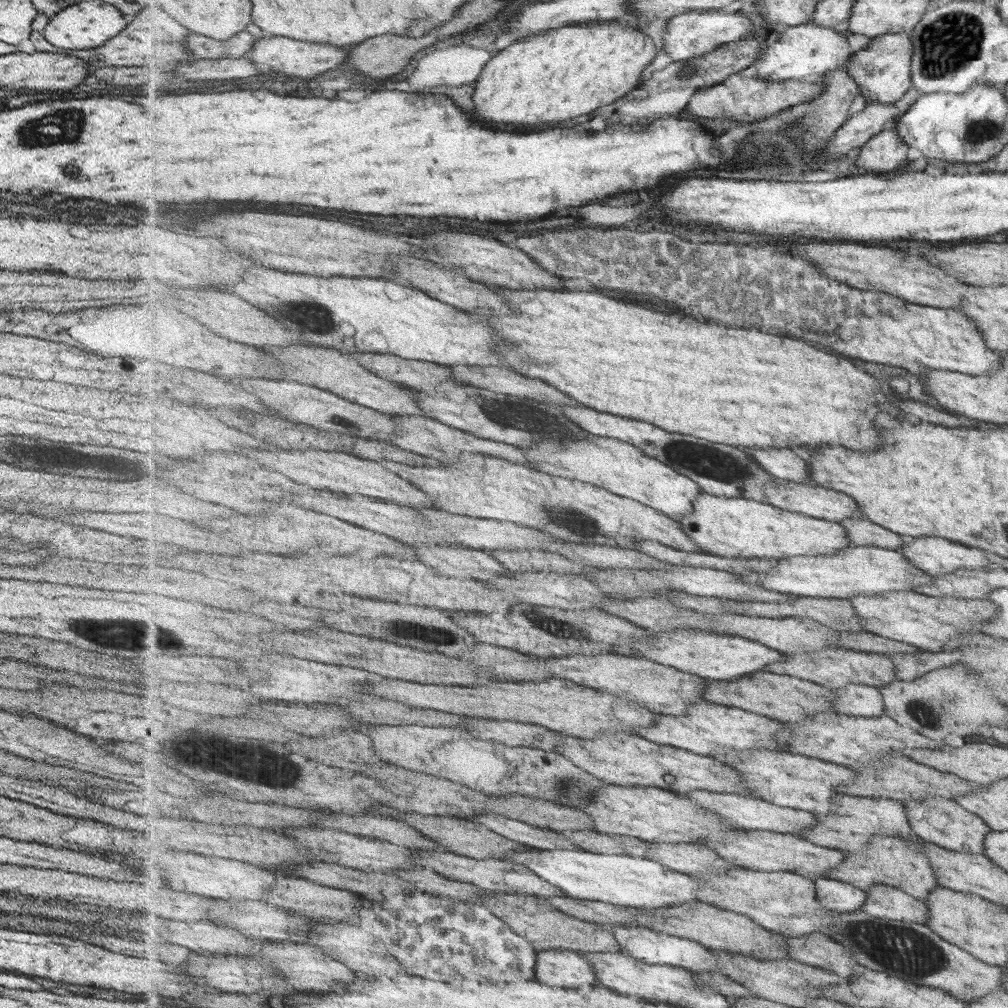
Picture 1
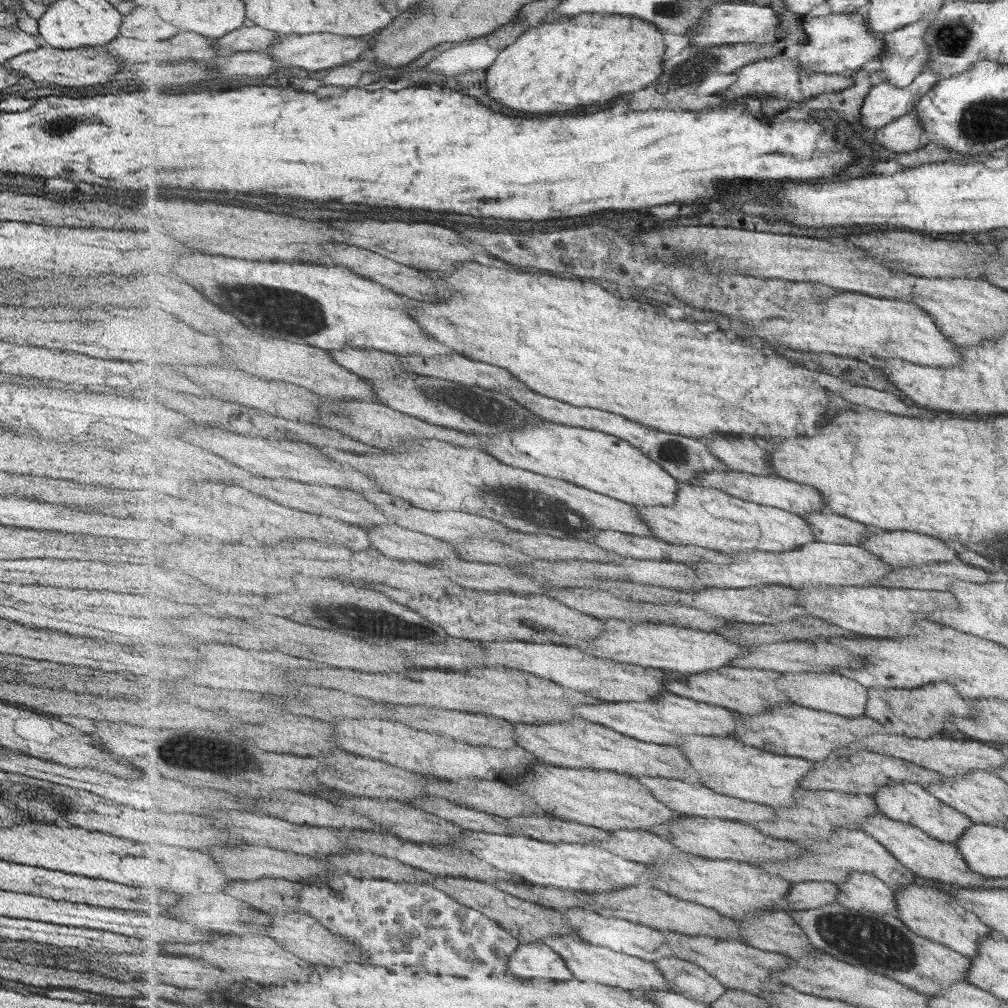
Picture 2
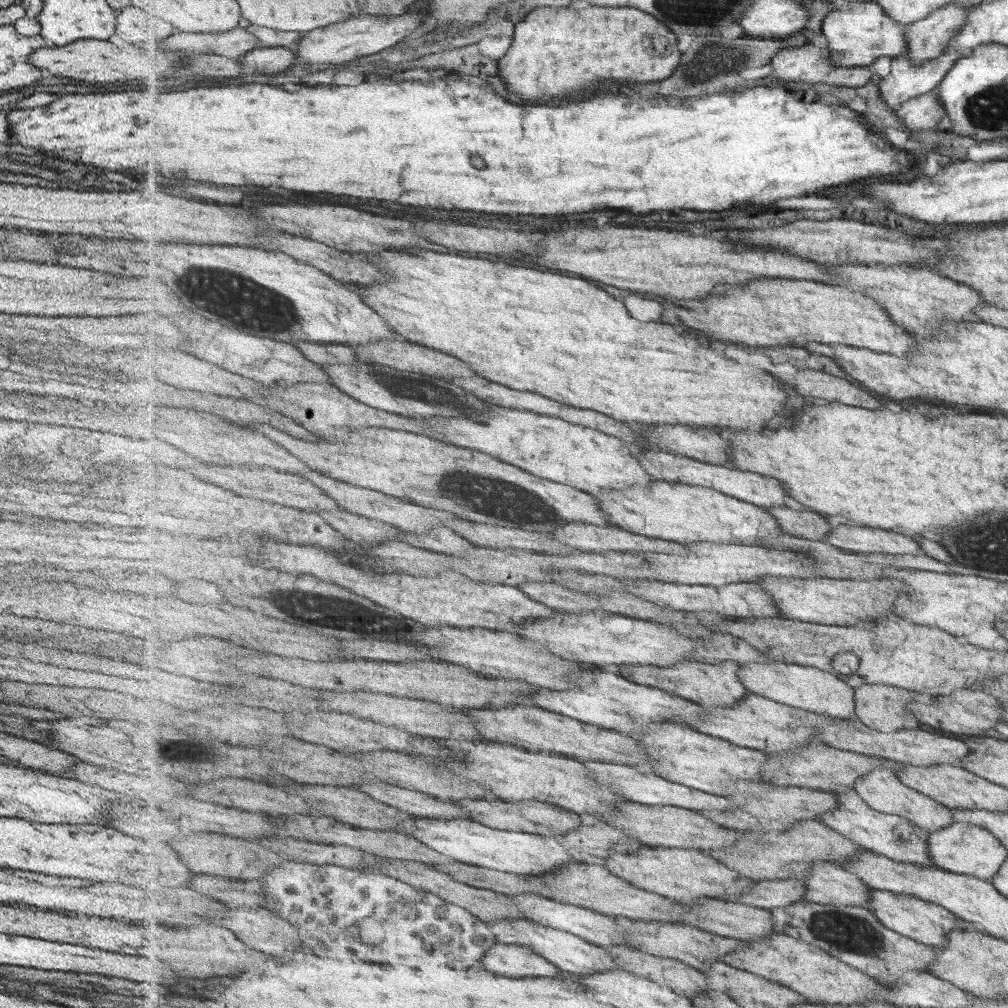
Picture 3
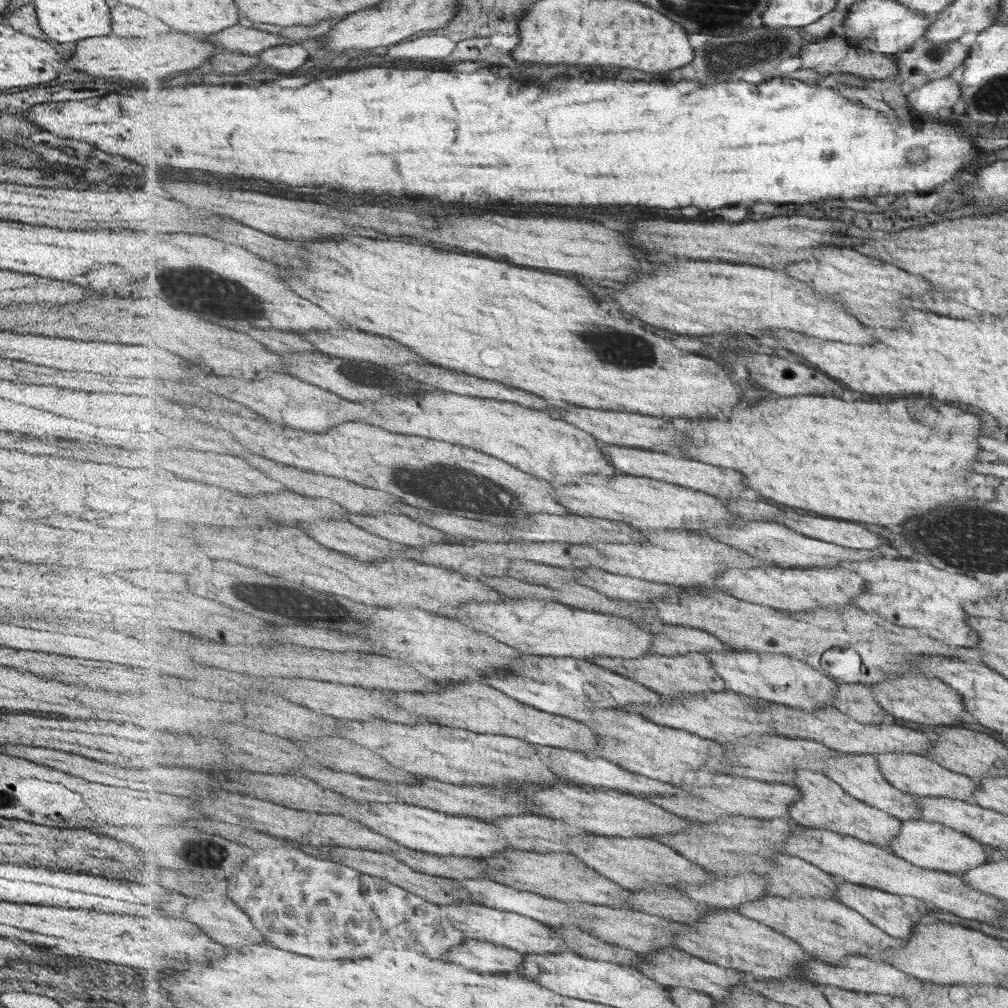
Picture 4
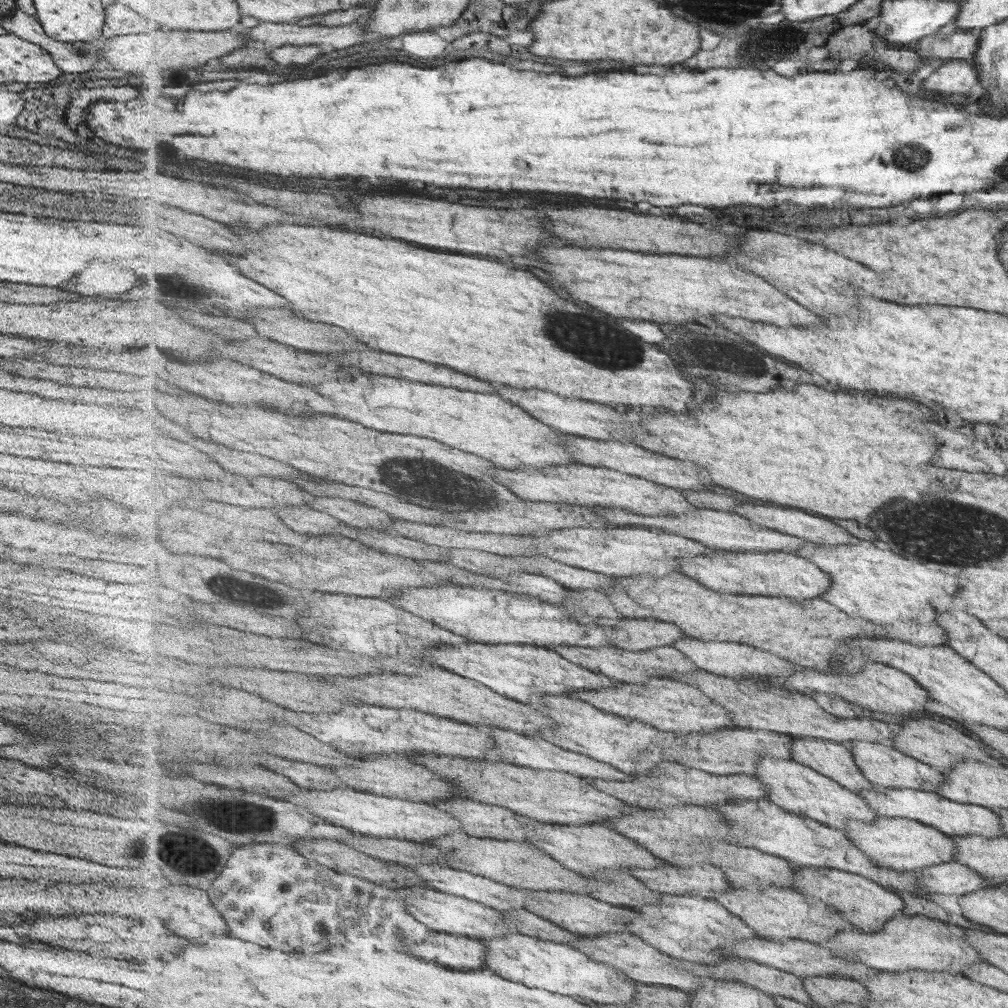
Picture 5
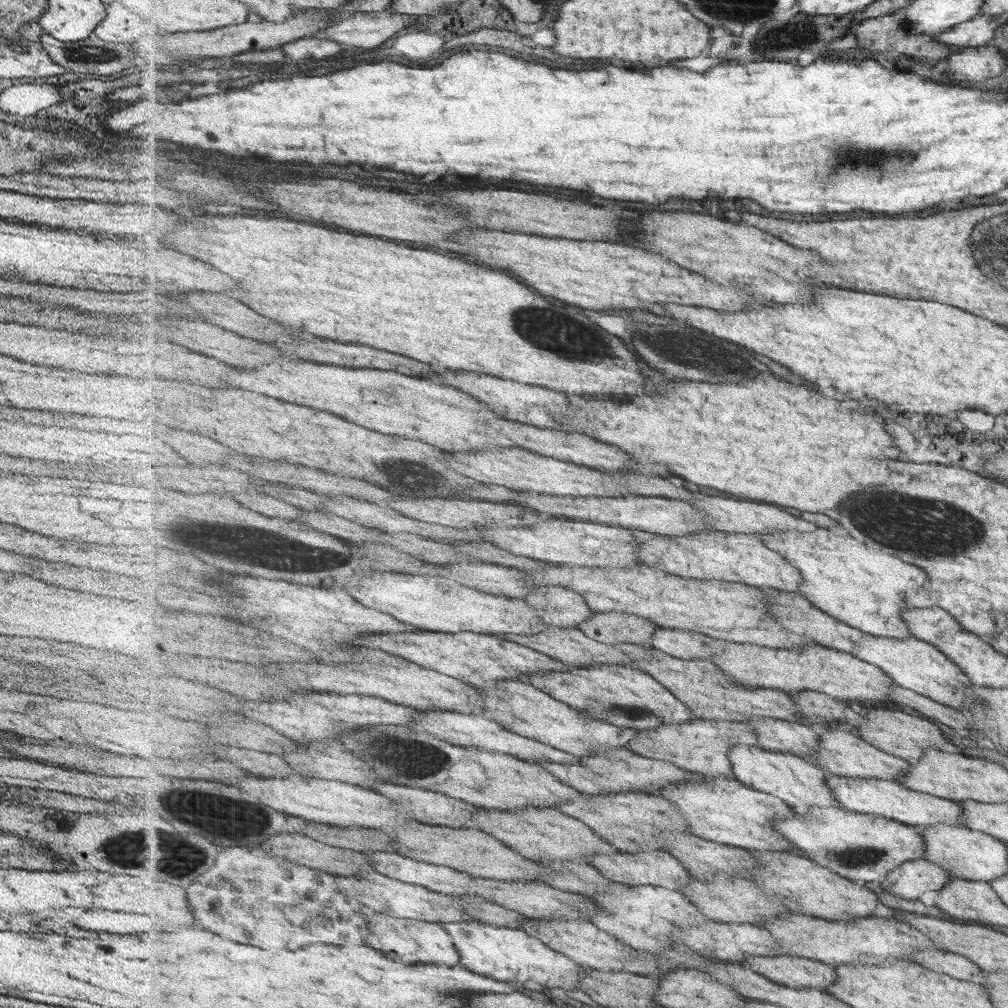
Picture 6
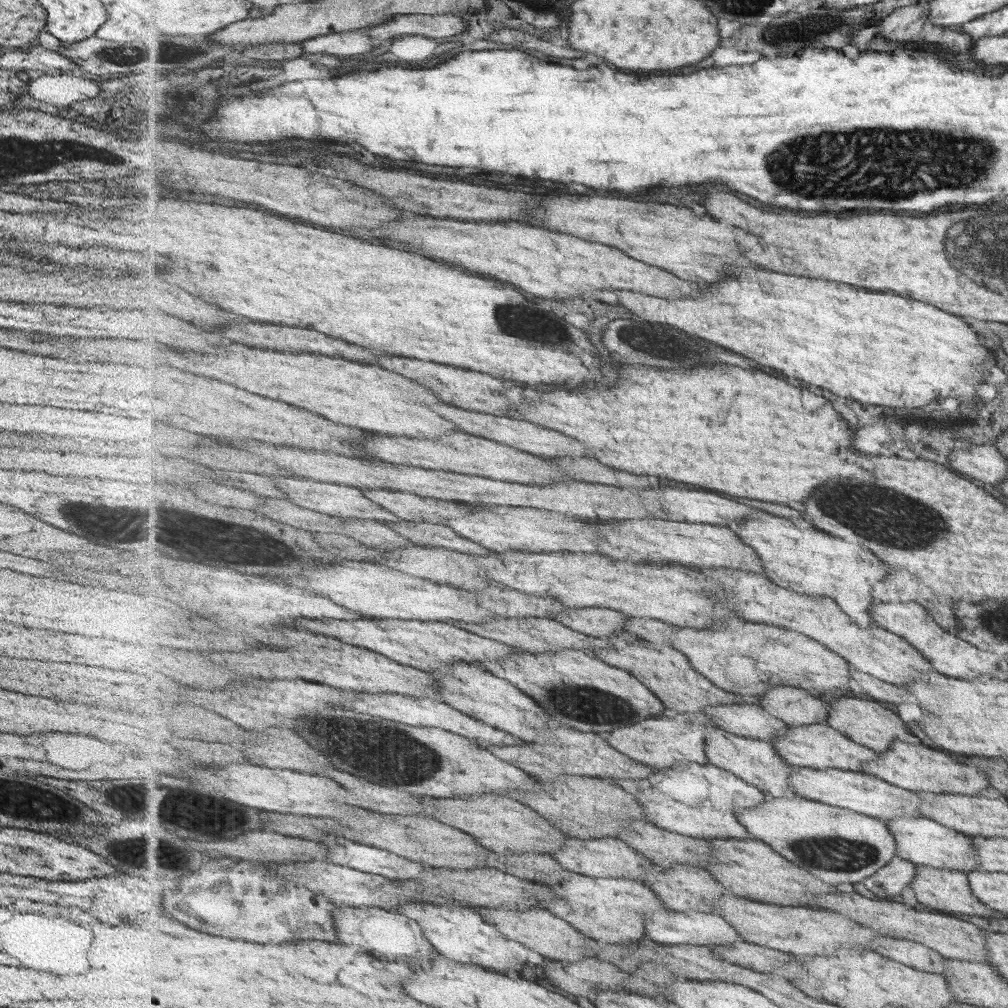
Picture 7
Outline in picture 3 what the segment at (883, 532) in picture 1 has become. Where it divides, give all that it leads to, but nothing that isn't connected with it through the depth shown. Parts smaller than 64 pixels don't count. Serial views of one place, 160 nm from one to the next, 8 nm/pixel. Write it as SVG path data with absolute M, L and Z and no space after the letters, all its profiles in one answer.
M790 505L788 507L765 508L771 516L777 518L784 534L799 538L809 538L811 541L825 541L830 535L831 524L827 515L813 510Z

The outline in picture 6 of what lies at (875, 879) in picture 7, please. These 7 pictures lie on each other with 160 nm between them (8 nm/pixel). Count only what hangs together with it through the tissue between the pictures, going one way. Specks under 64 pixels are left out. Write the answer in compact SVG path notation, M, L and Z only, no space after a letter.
M911 860L892 870L881 887L897 896L915 899L923 892L945 888L954 877L950 870L930 860Z

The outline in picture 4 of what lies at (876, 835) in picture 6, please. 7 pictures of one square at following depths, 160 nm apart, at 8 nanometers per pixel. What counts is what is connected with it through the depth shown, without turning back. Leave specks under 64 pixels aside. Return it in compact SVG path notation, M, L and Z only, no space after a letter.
M903 819L903 822L901 832L892 840L892 844L887 846L887 849L917 866L959 874L988 862L985 845L968 834L938 822L927 822L924 819Z

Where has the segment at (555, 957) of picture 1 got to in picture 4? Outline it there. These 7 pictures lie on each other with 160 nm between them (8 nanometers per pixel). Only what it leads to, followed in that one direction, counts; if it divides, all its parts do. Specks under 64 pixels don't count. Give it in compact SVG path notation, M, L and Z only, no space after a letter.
M467 937L450 950L448 958L455 963L465 964L471 970L489 972L489 974L519 972L525 961L524 953L518 950L491 941Z

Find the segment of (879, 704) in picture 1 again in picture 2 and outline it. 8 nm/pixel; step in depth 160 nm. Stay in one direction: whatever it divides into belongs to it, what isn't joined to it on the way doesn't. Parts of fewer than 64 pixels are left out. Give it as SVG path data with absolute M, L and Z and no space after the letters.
M780 673L778 686L786 693L795 705L843 715L844 717L858 717L866 714L870 689L858 680L833 673Z

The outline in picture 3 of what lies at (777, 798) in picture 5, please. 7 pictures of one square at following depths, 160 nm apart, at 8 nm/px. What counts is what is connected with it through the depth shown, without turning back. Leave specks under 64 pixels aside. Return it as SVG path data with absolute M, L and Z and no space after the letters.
M856 790L840 791L834 796L838 800L838 808L822 814L817 818L819 822L829 825L853 842L877 854L887 855L899 862L935 866L928 847L928 832L925 829L905 817L875 810Z

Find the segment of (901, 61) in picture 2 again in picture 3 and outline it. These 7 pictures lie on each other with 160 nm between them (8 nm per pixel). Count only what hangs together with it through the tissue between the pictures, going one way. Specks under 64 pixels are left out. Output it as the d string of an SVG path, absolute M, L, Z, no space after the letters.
M949 4L923 21L907 27L907 55L915 67L944 55L959 32L967 26L971 7Z

